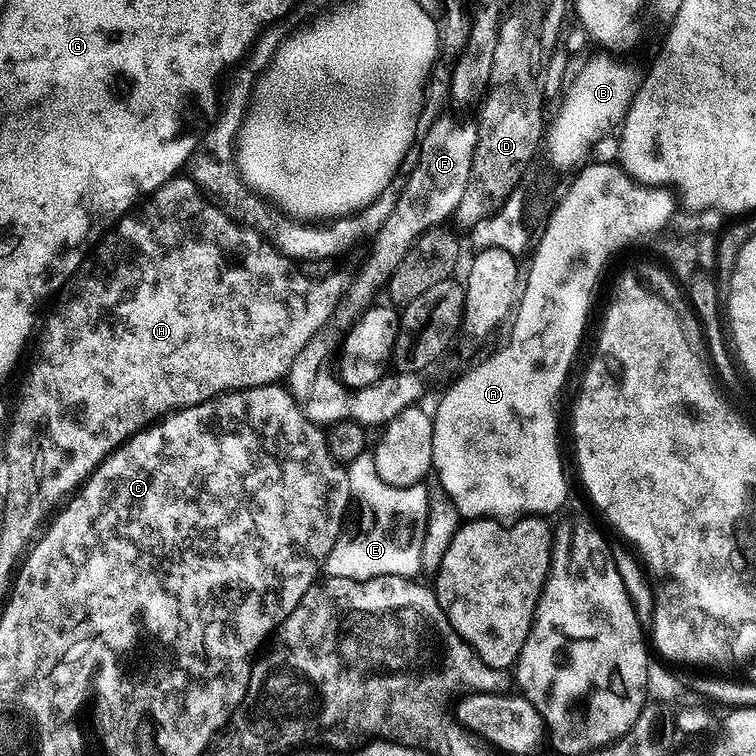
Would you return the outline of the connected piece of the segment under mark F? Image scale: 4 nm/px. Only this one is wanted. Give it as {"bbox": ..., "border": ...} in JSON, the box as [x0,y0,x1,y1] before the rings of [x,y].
{"bbox":[331,116,479,325],"border":[[[440,116],[428,129],[423,129],[418,144],[420,157],[408,176],[408,181],[400,188],[386,222],[371,239],[372,250],[368,254],[360,273],[354,276],[348,287],[348,293],[340,303],[331,323],[351,325],[352,321],[377,299],[376,291],[387,285],[388,279],[398,270],[398,262],[406,258],[410,246],[426,230],[441,227],[456,214],[458,202],[462,202],[462,193],[470,179],[470,166],[474,162],[474,150],[478,142],[479,127],[468,120],[459,120],[456,116]]]}

